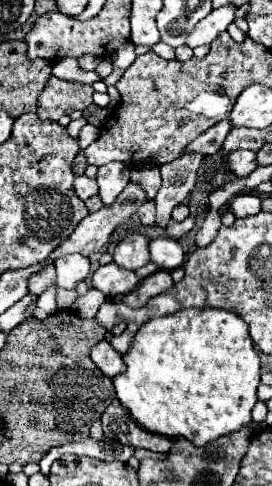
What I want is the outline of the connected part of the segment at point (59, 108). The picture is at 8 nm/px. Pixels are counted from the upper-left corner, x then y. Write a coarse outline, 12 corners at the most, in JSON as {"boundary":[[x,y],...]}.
{"boundary":[[51,76],[37,116],[59,120],[85,110],[93,88]]}

